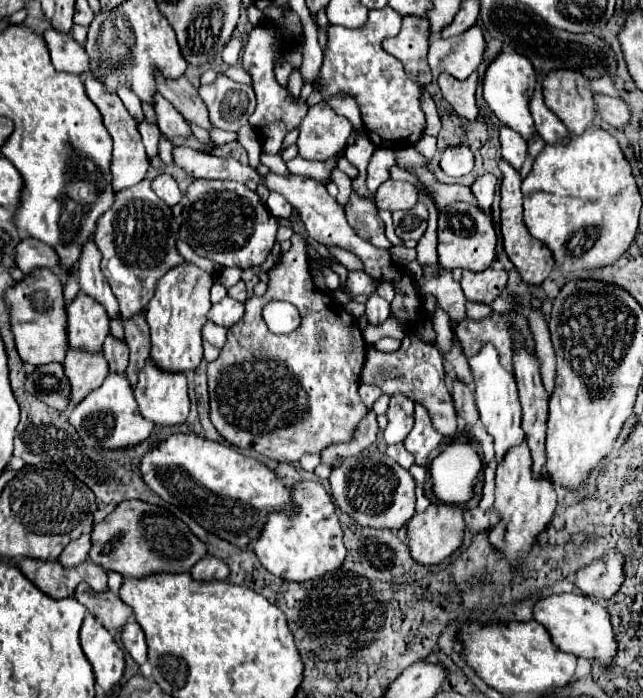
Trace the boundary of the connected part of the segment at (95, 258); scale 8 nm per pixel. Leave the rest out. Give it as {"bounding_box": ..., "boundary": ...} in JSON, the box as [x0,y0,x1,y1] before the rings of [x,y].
{"bounding_box":[79,239,119,319],"boundary":[[[93,239],[83,247],[81,253],[81,261],[79,261],[79,287],[85,295],[89,295],[91,299],[95,299],[99,305],[105,307],[109,319],[119,317],[119,303],[111,291],[111,287],[107,285],[107,279],[103,277],[101,269],[99,269],[99,251],[93,243]]]}

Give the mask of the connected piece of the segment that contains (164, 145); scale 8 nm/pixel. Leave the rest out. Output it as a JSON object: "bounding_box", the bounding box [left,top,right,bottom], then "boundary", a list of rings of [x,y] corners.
{"bounding_box":[159,135,173,165],"boundary":[[[161,135],[161,137],[159,137],[159,159],[161,159],[165,165],[171,165],[171,163],[173,163],[171,151],[173,151],[173,143],[171,143],[169,139],[165,139],[165,135]]]}

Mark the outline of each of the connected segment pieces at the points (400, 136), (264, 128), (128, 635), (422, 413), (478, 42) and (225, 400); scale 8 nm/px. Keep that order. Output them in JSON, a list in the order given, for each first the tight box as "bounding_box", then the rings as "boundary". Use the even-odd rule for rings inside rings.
[{"bounding_box":[319,7,425,151],"boundary":[[[391,7],[369,11],[367,23],[359,29],[329,25],[329,47],[319,75],[321,93],[325,97],[337,91],[353,95],[361,107],[363,127],[371,143],[375,147],[393,151],[415,145],[425,129],[425,115],[419,103],[419,85],[413,83],[405,75],[403,65],[381,47],[381,41],[385,37],[397,35],[399,29],[401,15]]]},{"bounding_box":[243,1,309,155],"boundary":[[[271,1],[271,5],[279,7],[283,11],[283,15],[275,21],[267,21],[263,25],[253,27],[253,31],[247,35],[247,41],[243,45],[243,69],[251,75],[253,79],[253,89],[257,95],[257,109],[255,113],[249,117],[249,123],[253,127],[257,127],[261,131],[261,151],[275,155],[281,149],[283,137],[293,131],[307,115],[309,105],[301,99],[295,99],[287,87],[281,87],[279,81],[275,79],[275,57],[279,53],[285,53],[287,47],[295,47],[295,39],[297,35],[303,35],[303,25],[299,15],[289,7],[289,3],[285,5],[277,5],[275,1]],[[289,31],[289,33],[287,33]],[[299,31],[299,33],[297,33]]]},{"bounding_box":[121,617,147,665],"boundary":[[[131,617],[131,621],[127,621],[127,625],[123,627],[121,641],[123,641],[123,647],[129,651],[129,655],[131,655],[139,665],[143,665],[143,663],[147,661],[145,633],[143,633],[143,629],[139,627],[139,623],[137,623],[133,617]]]},{"bounding_box":[403,403,443,467],"boundary":[[[415,403],[415,422],[409,435],[403,441],[405,449],[415,457],[417,465],[427,467],[433,451],[443,443],[443,437],[433,429],[427,411]]]},{"bounding_box":[429,25,487,81],"boundary":[[[473,25],[457,37],[431,37],[429,67],[433,81],[437,81],[443,71],[455,79],[467,79],[473,71],[477,71],[485,49],[487,43],[479,25]]]},{"bounding_box":[209,233,367,461],"boundary":[[[299,233],[291,237],[291,249],[283,253],[279,265],[269,271],[269,289],[263,297],[251,297],[245,303],[245,315],[227,333],[227,343],[221,349],[215,363],[209,363],[209,395],[211,395],[211,423],[231,445],[247,449],[247,441],[253,441],[253,451],[277,459],[277,461],[299,461],[303,455],[321,455],[323,449],[335,443],[349,443],[367,415],[367,409],[359,401],[359,373],[365,361],[365,339],[343,305],[333,301],[329,295],[313,283],[307,265],[307,239]],[[271,301],[287,301],[297,307],[301,325],[289,335],[275,335],[263,321],[263,307]]]}]

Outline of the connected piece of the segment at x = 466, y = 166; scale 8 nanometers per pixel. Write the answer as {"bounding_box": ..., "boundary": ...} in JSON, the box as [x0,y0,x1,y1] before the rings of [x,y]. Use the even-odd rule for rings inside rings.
{"bounding_box":[439,145,473,177],"boundary":[[[457,145],[457,147],[445,147],[441,151],[441,161],[439,161],[441,169],[451,175],[451,177],[461,177],[473,171],[473,153],[469,147],[465,145]]]}

